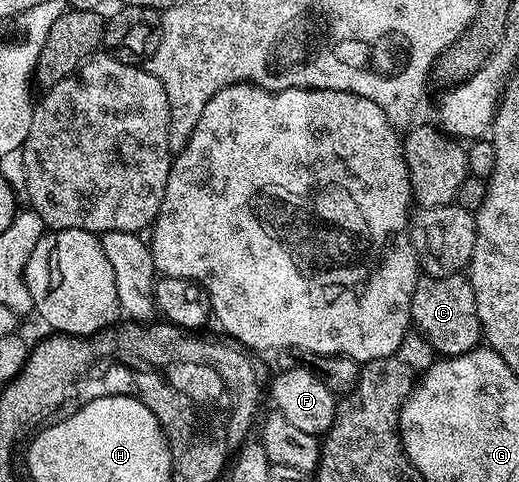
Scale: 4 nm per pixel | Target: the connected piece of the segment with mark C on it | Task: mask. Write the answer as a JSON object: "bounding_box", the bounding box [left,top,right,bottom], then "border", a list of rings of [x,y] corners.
{"bounding_box":[411,277,483,358],"border":[[[422,277],[418,281],[411,302],[412,325],[424,334],[438,355],[454,358],[463,356],[482,345],[483,335],[479,312],[475,306],[475,292],[468,277]]]}

